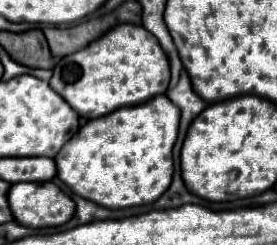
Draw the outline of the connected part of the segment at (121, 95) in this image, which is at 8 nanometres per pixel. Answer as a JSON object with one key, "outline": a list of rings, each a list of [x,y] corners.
{"outline":[[[117,24],[83,50],[61,58],[53,68],[49,84],[81,118],[91,120],[165,94],[169,78],[169,60],[159,42],[155,42],[155,36],[137,24]]]}

